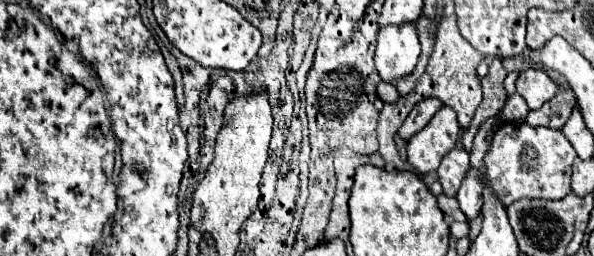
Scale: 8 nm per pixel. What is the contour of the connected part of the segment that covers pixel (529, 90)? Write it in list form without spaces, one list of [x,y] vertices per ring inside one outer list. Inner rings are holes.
[[[527,70],[517,78],[517,94],[521,94],[529,110],[541,108],[555,96],[557,84],[543,70]]]

